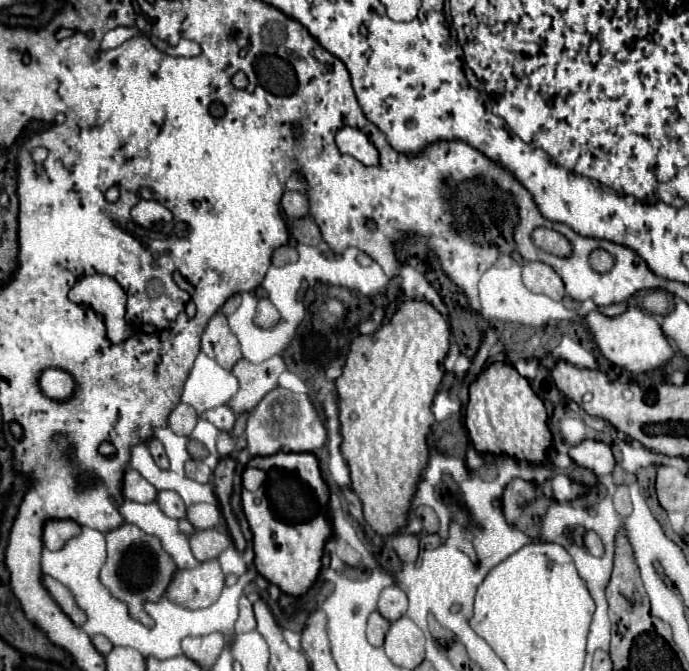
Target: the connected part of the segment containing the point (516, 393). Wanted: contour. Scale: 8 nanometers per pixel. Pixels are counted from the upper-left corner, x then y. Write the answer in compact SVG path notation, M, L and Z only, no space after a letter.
M505 362L491 364L471 384L465 426L475 450L481 454L509 456L515 460L527 460L529 464L543 464L553 448L545 404L531 390L527 378Z

